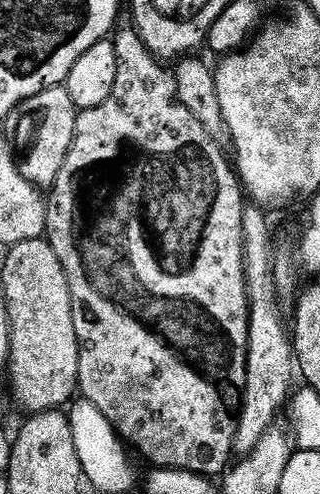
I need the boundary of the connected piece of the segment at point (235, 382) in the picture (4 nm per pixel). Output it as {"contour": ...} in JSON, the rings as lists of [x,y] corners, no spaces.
{"contour":[[[132,26],[126,28],[118,27],[112,33],[111,39],[115,46],[115,86],[111,86],[111,94],[107,94],[107,98],[103,98],[103,102],[99,102],[99,106],[91,106],[90,108],[82,108],[78,111],[75,118],[75,130],[71,138],[71,146],[67,150],[67,158],[63,158],[63,166],[59,166],[59,174],[55,176],[53,187],[48,189],[47,199],[45,200],[45,229],[44,239],[49,241],[51,250],[55,250],[55,254],[59,257],[59,262],[63,266],[63,274],[67,278],[67,286],[71,294],[71,322],[75,322],[75,338],[79,346],[79,374],[77,375],[77,386],[80,395],[87,402],[91,402],[91,406],[95,406],[95,410],[99,410],[99,414],[103,414],[103,418],[107,418],[107,422],[111,422],[111,426],[117,431],[118,436],[126,445],[133,444],[132,451],[138,452],[141,456],[146,456],[150,461],[150,465],[159,468],[178,468],[179,470],[191,470],[192,472],[201,472],[204,476],[213,478],[218,474],[226,471],[227,465],[230,463],[229,456],[234,455],[233,451],[233,430],[235,427],[234,413],[229,413],[229,408],[236,409],[241,399],[241,393],[245,387],[245,355],[248,350],[248,316],[249,316],[249,298],[248,292],[245,289],[244,278],[244,248],[243,248],[243,214],[244,207],[243,189],[240,180],[238,180],[235,168],[223,153],[222,145],[217,144],[207,134],[207,130],[200,124],[198,118],[191,114],[183,102],[179,100],[176,94],[176,80],[173,77],[172,71],[169,68],[165,69],[160,59],[141,41],[141,35],[137,33],[137,29]]]}

